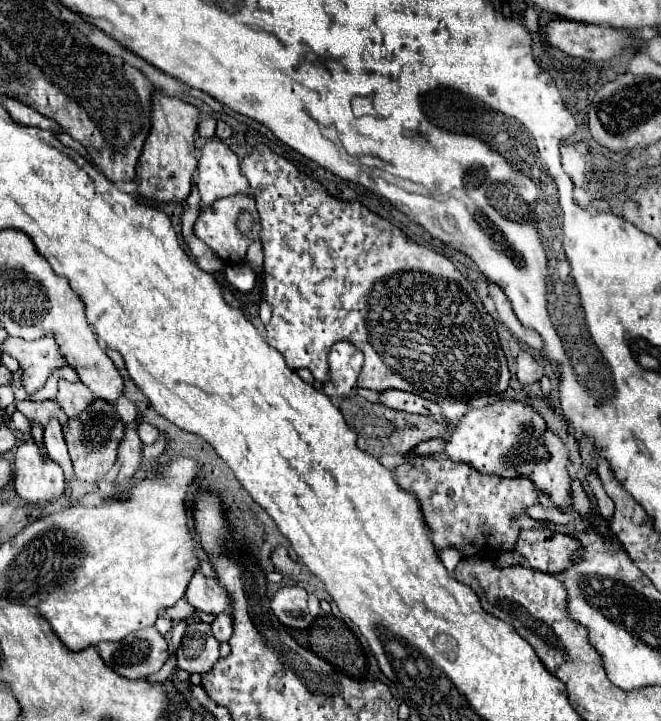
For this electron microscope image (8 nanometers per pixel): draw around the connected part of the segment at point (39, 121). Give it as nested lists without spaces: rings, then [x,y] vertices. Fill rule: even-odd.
[[[3,97],[1,103],[5,105],[5,109],[9,111],[9,115],[11,115],[17,123],[21,123],[21,125],[31,125],[31,127],[39,127],[39,129],[47,129],[47,131],[51,131],[51,133],[61,133],[61,127],[59,127],[55,121],[43,117],[43,115],[41,115],[39,111],[35,111],[35,109],[27,107],[27,105],[11,99],[11,97]]]

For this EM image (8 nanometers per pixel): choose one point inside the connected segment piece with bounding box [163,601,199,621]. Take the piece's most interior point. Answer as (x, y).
(181, 611)

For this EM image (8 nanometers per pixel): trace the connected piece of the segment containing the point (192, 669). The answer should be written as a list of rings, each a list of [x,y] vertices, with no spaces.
[[[193,619],[187,625],[181,645],[177,647],[177,665],[189,673],[207,673],[219,659],[219,641],[211,633],[211,625]]]

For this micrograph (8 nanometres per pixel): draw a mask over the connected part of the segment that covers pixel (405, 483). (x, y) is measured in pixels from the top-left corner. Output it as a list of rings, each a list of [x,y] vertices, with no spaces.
[[[409,455],[409,461],[395,469],[397,483],[405,491],[413,491],[419,499],[425,523],[431,529],[431,541],[437,549],[457,547],[463,555],[497,555],[511,551],[521,529],[541,527],[525,509],[537,505],[539,493],[525,477],[503,479],[481,475],[471,465],[453,461],[435,461],[431,457]]]

